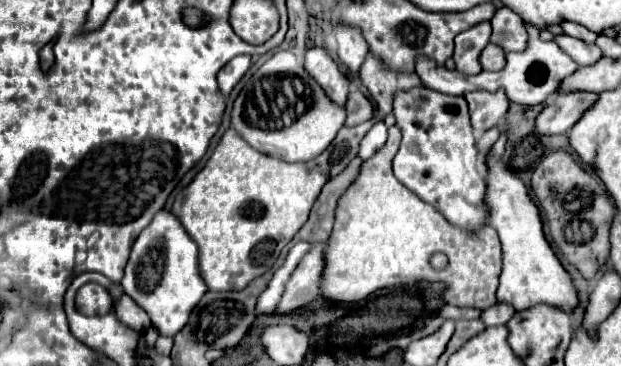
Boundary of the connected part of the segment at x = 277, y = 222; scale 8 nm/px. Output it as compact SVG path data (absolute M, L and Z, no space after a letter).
M373 52L359 70L363 84L375 102L373 118L353 128L341 128L329 148L309 162L285 162L251 148L233 128L229 128L205 168L189 186L175 196L173 212L199 246L199 266L209 290L243 290L251 280L265 274L281 254L283 246L293 240L297 230L307 222L313 202L331 176L341 174L357 156L359 142L376 118L385 118L393 110L393 94L419 86L415 74L387 68Z

